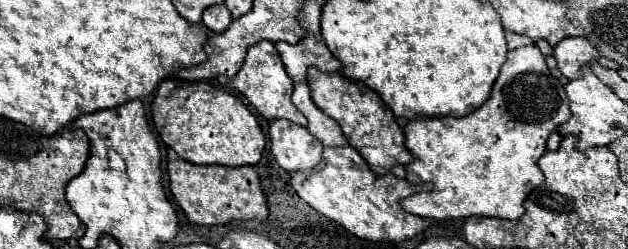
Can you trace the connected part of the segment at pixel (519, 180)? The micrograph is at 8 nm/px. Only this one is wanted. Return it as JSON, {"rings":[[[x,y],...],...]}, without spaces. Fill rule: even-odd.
{"rings":[[[528,45],[528,47],[520,47],[520,49],[514,49],[514,51],[508,51],[508,59],[506,63],[502,65],[500,69],[500,75],[494,83],[494,89],[492,89],[492,95],[490,99],[478,107],[474,113],[466,115],[466,117],[422,117],[422,119],[412,119],[406,127],[404,127],[404,137],[406,137],[406,147],[410,149],[410,153],[414,155],[414,161],[406,165],[406,179],[410,183],[434,183],[434,188],[428,193],[416,193],[416,195],[410,195],[402,201],[402,207],[414,215],[420,215],[420,217],[432,217],[436,221],[442,221],[442,219],[466,219],[470,215],[484,215],[484,217],[502,217],[502,219],[520,219],[524,215],[524,199],[530,195],[530,191],[534,191],[542,181],[544,181],[544,175],[538,167],[538,159],[546,153],[546,141],[548,137],[562,125],[570,119],[568,115],[568,95],[562,87],[562,83],[550,73],[550,69],[546,67],[544,63],[544,55],[540,53],[540,49],[536,45]]]}

